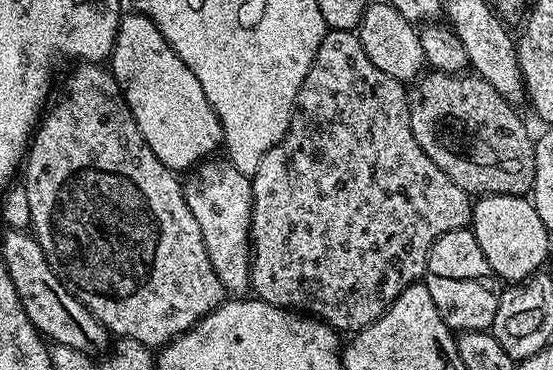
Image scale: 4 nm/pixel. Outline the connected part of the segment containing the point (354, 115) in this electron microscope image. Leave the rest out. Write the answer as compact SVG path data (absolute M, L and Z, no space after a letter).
M327 29L324 40L312 60L312 68L308 68L308 76L304 76L304 84L300 88L298 100L294 103L294 108L290 115L290 126L286 129L284 137L260 160L260 168L256 168L256 172L252 175L250 187L252 188L252 208L250 209L250 249L252 251L250 255L250 290L268 304L278 306L282 310L305 312L307 315L317 318L318 321L325 322L327 326L334 327L335 331L338 332L343 332L342 330L357 332L376 321L397 300L400 292L404 292L404 288L415 285L425 275L426 261L434 241L440 236L444 236L444 232L456 232L457 230L467 229L472 222L471 195L465 194L460 187L452 184L452 180L448 180L448 176L444 172L440 172L440 168L436 168L436 164L432 164L432 160L424 152L424 148L420 148L420 144L416 144L416 136L412 136L410 99L407 87L403 83L396 81L392 76L388 76L388 72L380 72L380 68L376 68L376 64L372 64L372 60L368 60L368 52L364 52L364 44L360 44L357 33L353 30Z

